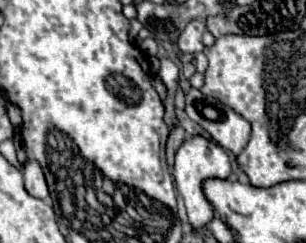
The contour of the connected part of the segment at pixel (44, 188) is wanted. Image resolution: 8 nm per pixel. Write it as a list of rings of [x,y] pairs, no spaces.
[[[38,161],[24,163],[24,187],[32,197],[38,197],[38,199],[48,197],[48,185]]]

